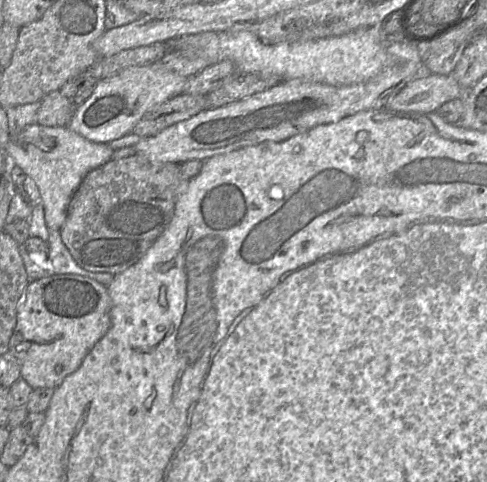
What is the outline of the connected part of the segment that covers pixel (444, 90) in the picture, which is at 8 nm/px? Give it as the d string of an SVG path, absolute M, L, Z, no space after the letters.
M429 74L408 82L398 93L389 97L384 109L431 113L451 100L462 98L465 93L452 75Z

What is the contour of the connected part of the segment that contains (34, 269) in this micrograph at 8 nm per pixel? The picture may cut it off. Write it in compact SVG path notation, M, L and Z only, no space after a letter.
M49 230L47 247L44 251L28 252L20 245L20 254L29 282L58 274L74 274L108 286L115 276L106 272L91 272L80 267L72 258L57 230Z

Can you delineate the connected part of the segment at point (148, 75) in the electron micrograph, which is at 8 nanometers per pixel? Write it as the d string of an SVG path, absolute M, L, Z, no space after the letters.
M161 62L128 67L102 79L93 93L76 110L67 127L94 143L107 143L132 133L141 118L150 110L183 94L188 77L167 68Z

